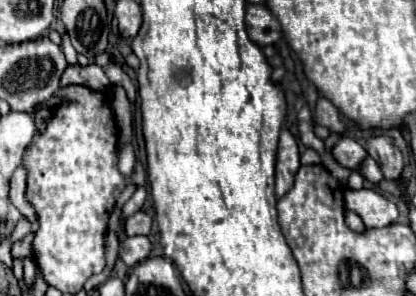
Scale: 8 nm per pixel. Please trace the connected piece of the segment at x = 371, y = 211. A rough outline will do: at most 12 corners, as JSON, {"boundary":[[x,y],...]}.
{"boundary":[[347,190],[345,206],[367,228],[397,220],[397,206],[375,190]]}

